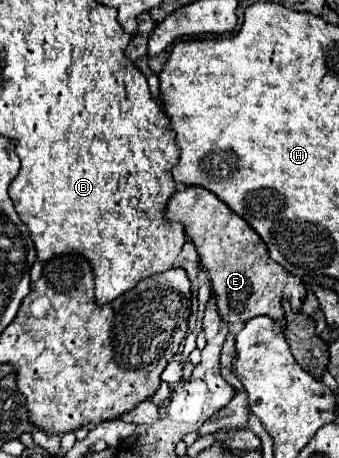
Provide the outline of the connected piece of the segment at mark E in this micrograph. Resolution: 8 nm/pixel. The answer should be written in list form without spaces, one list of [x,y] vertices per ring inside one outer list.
[[[180,187],[168,201],[166,217],[170,221],[180,221],[186,227],[186,235],[194,241],[202,265],[208,269],[212,281],[212,293],[216,295],[216,305],[224,321],[246,323],[252,317],[268,315],[272,319],[282,319],[282,299],[286,297],[292,311],[300,311],[306,297],[306,287],[300,277],[292,277],[280,263],[268,257],[268,249],[260,235],[242,219],[232,213],[228,205],[218,201],[218,197],[200,187]]]

